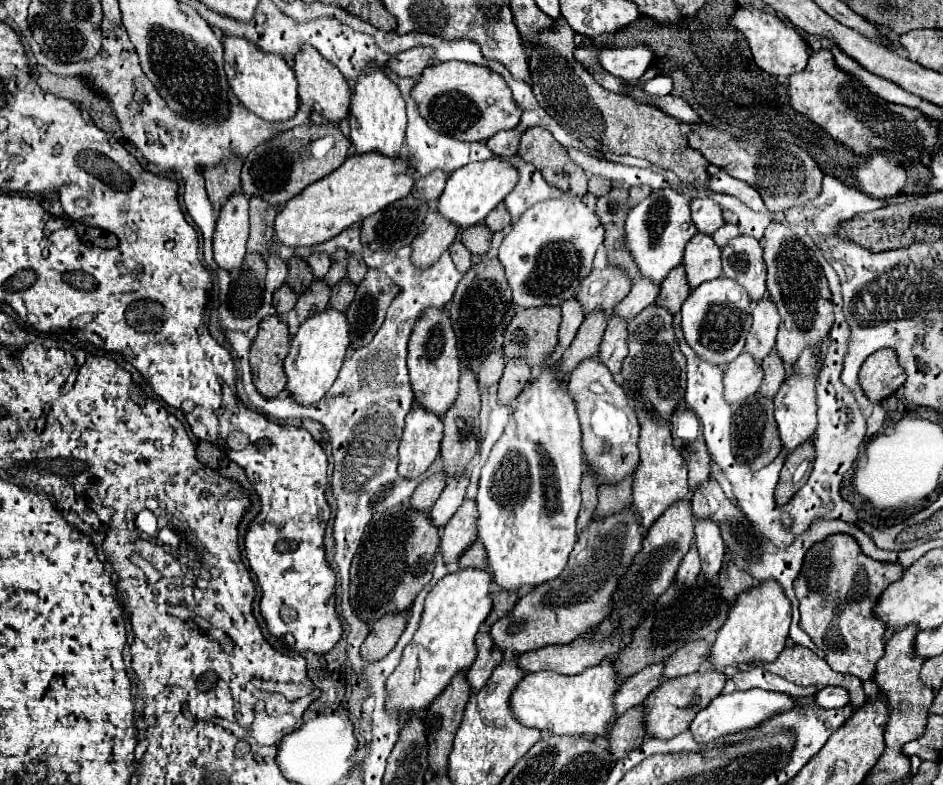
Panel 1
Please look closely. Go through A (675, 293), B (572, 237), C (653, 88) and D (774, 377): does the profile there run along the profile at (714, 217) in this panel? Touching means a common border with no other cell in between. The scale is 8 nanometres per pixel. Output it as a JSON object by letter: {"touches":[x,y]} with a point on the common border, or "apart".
{"A":"apart","B":"apart","C":"apart","D":"apart"}

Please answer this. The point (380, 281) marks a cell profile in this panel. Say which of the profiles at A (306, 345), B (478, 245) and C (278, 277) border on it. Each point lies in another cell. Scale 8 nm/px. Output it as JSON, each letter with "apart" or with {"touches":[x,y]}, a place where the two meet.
{"A":{"touches":[348,332]},"B":"apart","C":"apart"}

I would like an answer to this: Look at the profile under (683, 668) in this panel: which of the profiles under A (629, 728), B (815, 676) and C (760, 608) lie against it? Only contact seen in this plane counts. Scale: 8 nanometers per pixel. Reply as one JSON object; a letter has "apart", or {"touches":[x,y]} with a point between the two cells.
{"A":"apart","B":"apart","C":{"touches":[708,649]}}

